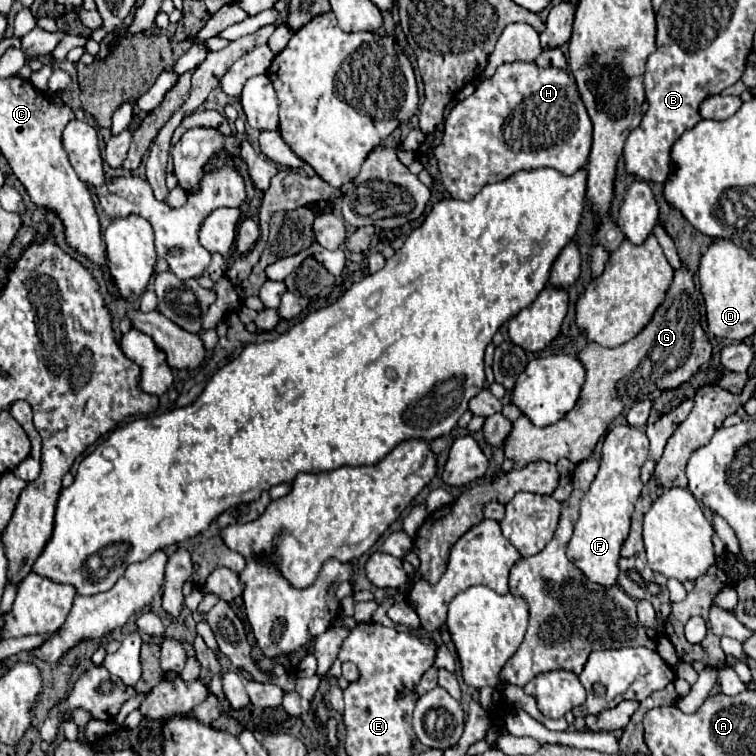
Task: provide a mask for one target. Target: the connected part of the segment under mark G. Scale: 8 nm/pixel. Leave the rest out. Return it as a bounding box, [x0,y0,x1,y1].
[504,267,710,469]

